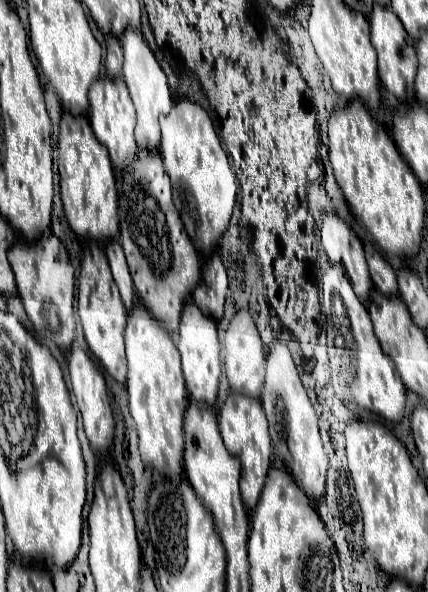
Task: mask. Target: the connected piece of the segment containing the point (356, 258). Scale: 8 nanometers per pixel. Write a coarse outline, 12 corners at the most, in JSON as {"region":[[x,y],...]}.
{"region":[[326,214],[320,240],[366,304],[372,280],[358,236]]}

